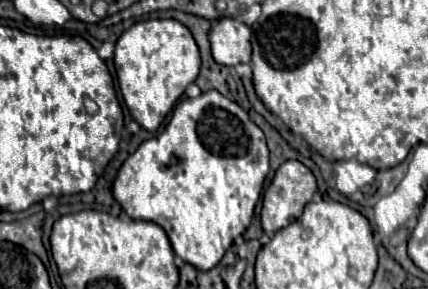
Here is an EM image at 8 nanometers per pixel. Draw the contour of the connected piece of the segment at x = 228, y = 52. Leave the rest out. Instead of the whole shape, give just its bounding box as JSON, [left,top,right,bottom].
[209,17,251,67]

